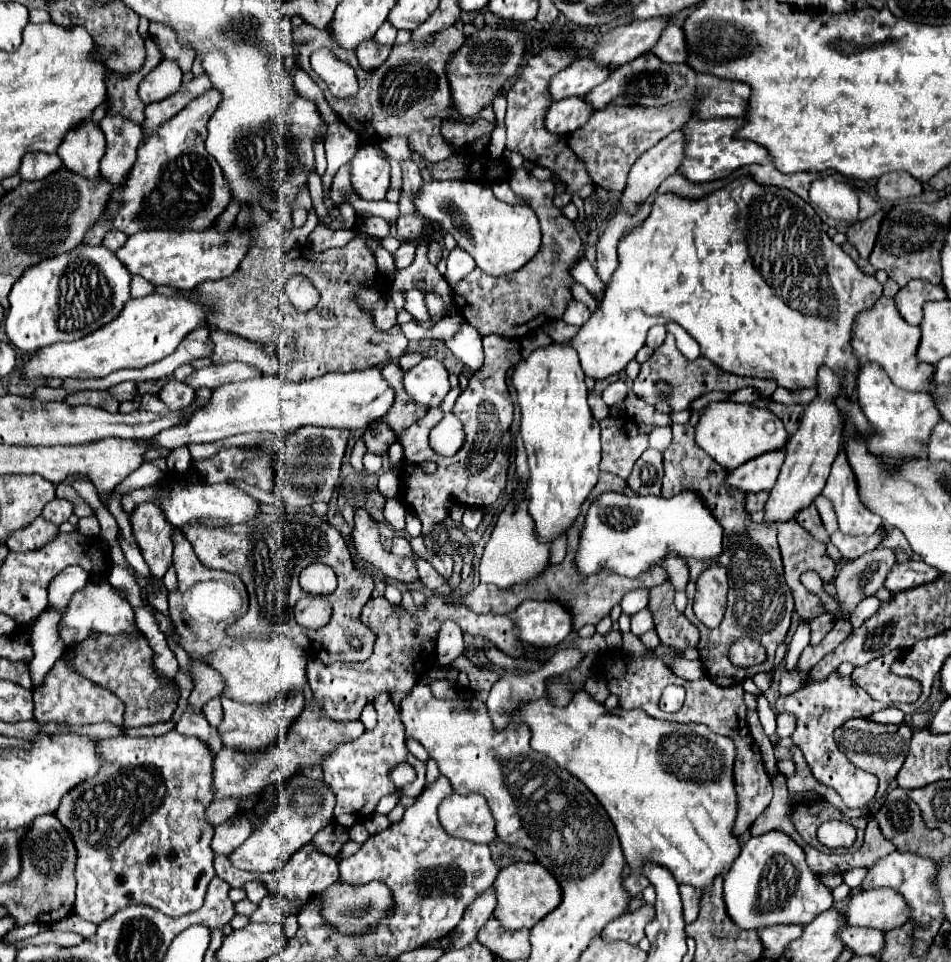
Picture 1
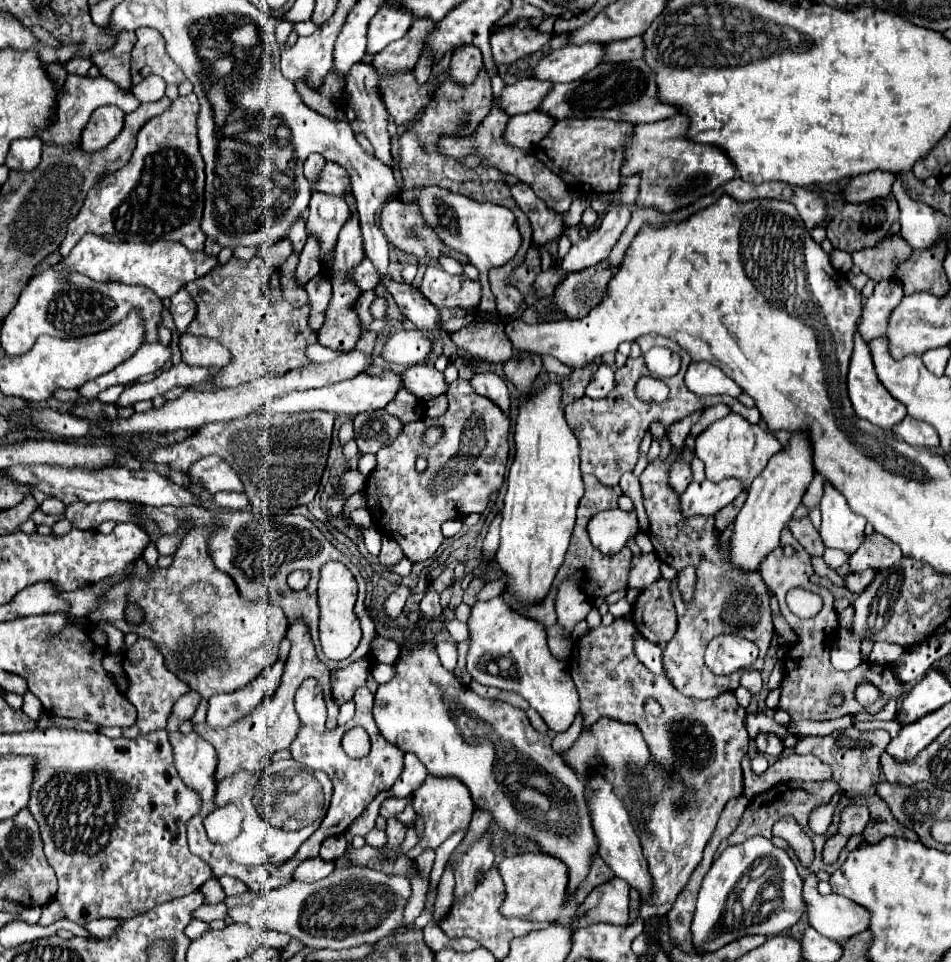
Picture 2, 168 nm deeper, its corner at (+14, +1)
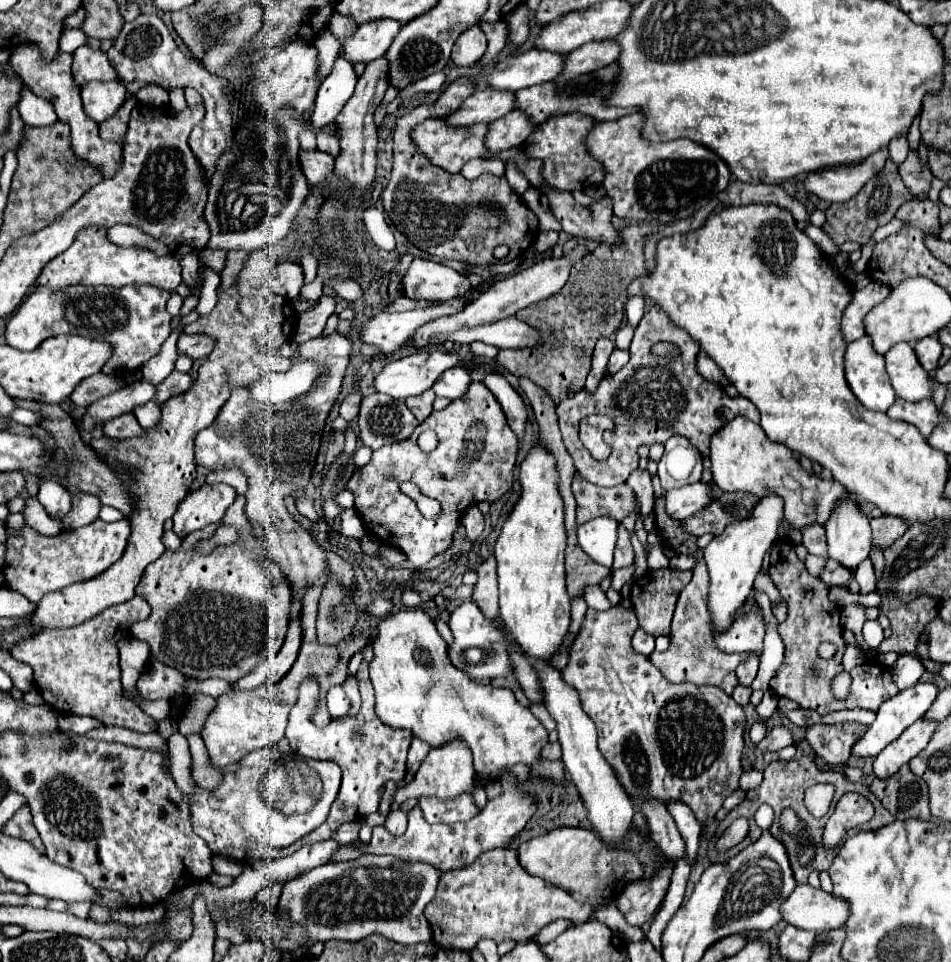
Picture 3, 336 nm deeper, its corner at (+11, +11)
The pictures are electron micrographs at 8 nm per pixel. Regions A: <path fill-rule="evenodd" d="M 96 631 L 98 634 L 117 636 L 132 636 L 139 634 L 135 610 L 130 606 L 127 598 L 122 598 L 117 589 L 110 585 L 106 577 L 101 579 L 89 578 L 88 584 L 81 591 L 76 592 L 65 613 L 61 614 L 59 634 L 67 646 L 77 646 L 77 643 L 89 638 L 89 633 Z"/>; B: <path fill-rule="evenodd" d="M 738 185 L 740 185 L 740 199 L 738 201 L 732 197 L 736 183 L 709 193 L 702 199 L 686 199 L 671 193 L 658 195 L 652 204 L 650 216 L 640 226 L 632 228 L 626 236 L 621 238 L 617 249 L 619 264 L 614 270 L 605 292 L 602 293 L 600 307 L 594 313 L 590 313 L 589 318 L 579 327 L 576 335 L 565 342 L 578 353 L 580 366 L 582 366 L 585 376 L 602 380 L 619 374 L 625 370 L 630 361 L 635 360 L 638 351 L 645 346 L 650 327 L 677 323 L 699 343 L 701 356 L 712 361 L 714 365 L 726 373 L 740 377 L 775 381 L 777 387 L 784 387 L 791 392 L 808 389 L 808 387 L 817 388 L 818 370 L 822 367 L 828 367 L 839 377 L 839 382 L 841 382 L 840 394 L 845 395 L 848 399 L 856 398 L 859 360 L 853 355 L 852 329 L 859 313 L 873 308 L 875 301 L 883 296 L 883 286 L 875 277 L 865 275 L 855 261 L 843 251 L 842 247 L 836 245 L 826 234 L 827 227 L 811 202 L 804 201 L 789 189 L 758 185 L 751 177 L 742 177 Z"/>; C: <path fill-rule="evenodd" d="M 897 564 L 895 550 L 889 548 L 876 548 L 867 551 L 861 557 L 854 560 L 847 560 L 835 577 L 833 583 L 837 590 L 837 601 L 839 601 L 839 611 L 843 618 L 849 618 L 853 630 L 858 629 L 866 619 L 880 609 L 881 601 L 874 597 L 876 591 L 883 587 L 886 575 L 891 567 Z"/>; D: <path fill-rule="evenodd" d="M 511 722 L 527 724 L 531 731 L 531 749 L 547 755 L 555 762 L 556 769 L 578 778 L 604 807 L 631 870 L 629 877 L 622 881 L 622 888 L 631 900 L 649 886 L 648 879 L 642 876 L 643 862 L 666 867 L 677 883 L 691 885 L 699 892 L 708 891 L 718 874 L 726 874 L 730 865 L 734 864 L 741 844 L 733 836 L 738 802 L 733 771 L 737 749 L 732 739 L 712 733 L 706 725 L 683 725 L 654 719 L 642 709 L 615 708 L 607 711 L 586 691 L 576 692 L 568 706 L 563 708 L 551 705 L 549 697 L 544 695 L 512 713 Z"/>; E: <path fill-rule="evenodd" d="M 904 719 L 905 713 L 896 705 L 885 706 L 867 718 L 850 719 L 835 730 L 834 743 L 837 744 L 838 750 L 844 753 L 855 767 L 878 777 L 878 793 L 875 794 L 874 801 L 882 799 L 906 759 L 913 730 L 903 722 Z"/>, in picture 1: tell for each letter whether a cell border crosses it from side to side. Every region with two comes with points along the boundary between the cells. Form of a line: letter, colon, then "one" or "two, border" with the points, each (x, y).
A: one
B: one
C: two, border (872, 596), (866, 596), (848, 615), (849, 617)
D: one
E: two, border (866, 719), (879, 723), (902, 722)

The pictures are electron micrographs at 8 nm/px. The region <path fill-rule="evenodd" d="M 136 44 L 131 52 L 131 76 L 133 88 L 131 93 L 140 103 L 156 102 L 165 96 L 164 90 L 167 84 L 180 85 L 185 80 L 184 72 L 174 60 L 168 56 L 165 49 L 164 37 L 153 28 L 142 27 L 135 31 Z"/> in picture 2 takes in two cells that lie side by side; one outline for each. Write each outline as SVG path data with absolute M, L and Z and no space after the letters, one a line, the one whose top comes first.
M142 27L135 31L136 44L131 52L131 76L133 85L148 75L158 75L167 84L180 85L185 80L184 72L168 56L164 37L153 28Z
M158 75L145 76L141 82L133 85L131 93L140 103L156 102L165 96L167 82Z

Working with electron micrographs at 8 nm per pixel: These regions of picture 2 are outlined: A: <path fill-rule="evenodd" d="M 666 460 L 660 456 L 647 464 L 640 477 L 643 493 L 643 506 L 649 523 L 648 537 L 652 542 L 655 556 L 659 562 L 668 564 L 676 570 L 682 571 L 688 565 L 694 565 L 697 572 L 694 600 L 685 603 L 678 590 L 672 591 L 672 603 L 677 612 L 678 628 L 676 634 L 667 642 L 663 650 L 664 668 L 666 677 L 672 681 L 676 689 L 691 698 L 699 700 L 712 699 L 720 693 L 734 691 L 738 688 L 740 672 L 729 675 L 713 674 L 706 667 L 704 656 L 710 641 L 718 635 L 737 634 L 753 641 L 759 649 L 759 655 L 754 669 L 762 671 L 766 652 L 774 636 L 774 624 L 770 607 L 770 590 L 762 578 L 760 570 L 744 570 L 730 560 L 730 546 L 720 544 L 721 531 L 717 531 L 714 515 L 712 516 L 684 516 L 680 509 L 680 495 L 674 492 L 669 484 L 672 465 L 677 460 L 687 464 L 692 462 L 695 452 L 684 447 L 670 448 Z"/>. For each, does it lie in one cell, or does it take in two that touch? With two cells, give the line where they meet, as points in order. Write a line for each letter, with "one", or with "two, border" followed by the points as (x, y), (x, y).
A: one

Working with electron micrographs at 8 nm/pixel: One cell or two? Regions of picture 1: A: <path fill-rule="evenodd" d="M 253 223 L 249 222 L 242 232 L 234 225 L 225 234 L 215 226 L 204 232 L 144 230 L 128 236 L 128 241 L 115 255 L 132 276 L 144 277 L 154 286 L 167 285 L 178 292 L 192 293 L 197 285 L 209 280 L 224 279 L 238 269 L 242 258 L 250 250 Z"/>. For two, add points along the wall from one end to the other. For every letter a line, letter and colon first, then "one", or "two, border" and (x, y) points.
A: one

